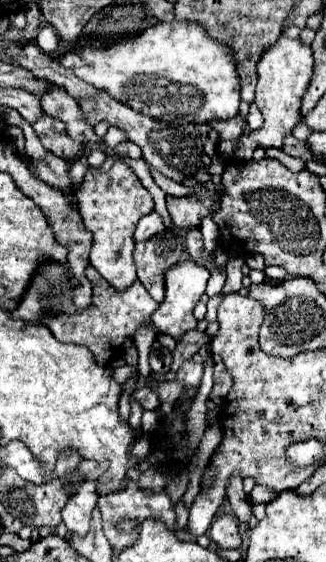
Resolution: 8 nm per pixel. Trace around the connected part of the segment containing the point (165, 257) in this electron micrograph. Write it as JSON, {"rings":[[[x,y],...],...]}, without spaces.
{"rings":[[[169,231],[157,233],[149,241],[135,245],[133,259],[137,277],[157,303],[165,299],[165,271],[183,259],[183,251],[183,239]]]}

